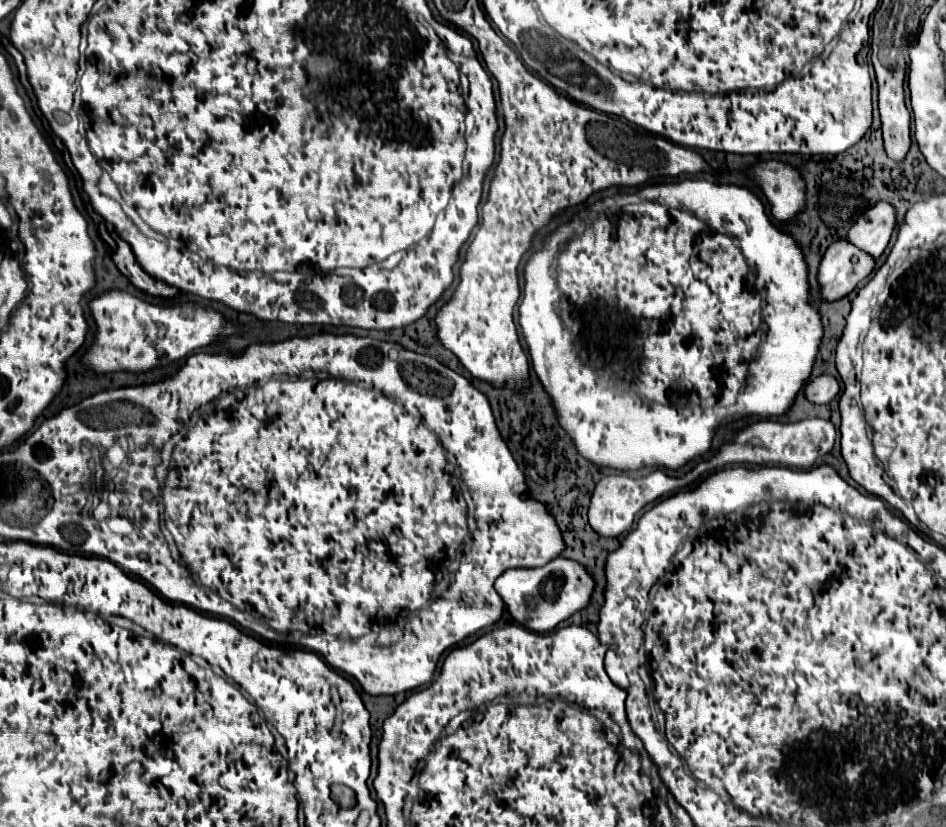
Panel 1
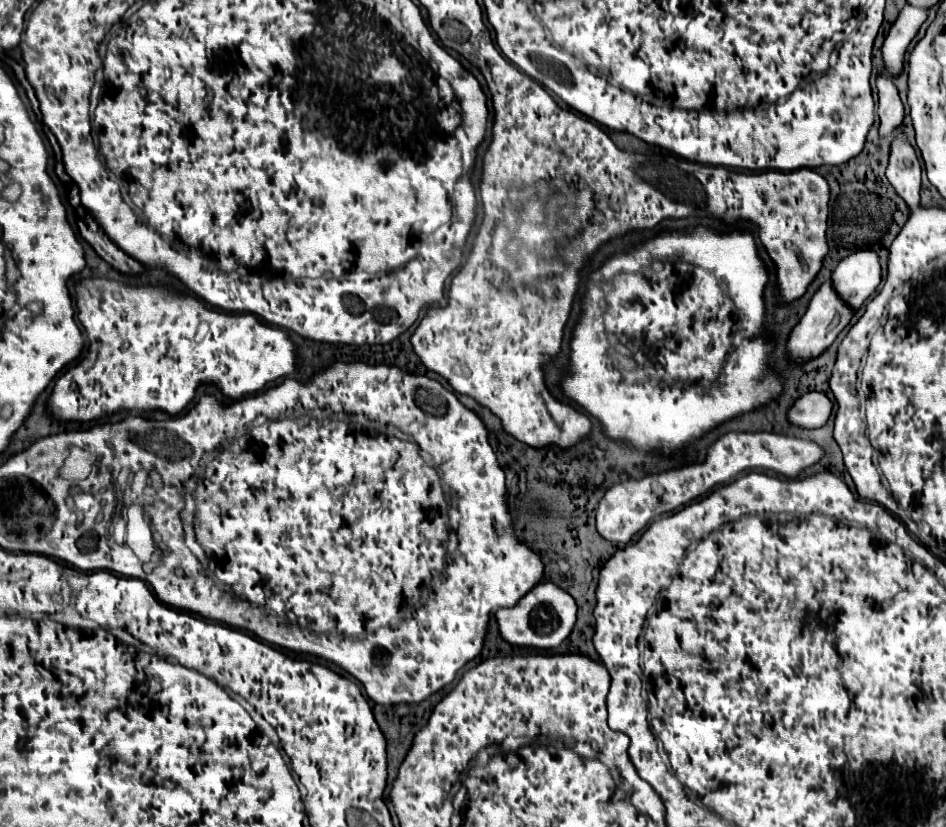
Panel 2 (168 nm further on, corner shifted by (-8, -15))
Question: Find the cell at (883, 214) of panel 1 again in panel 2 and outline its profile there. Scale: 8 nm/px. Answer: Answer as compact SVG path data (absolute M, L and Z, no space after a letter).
M860 250L844 258L832 272L832 286L854 312L874 294L880 284L880 262L872 250Z

